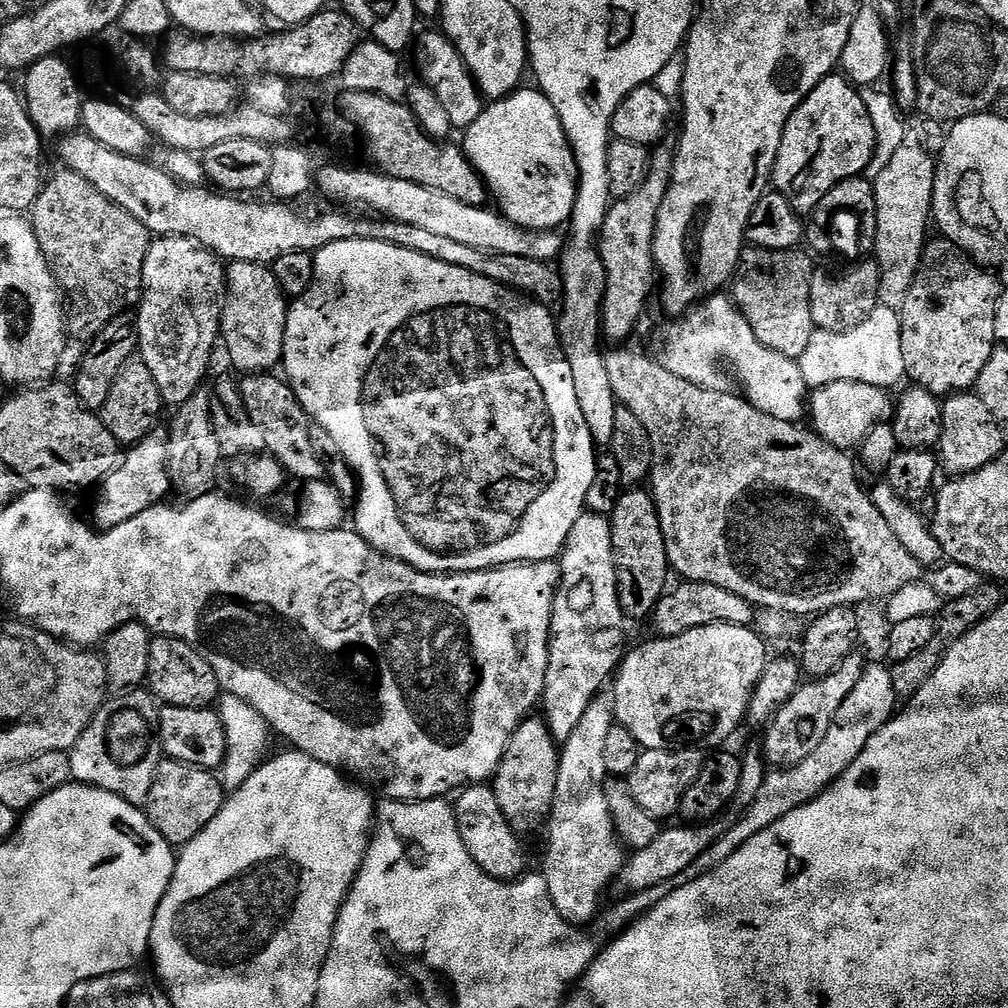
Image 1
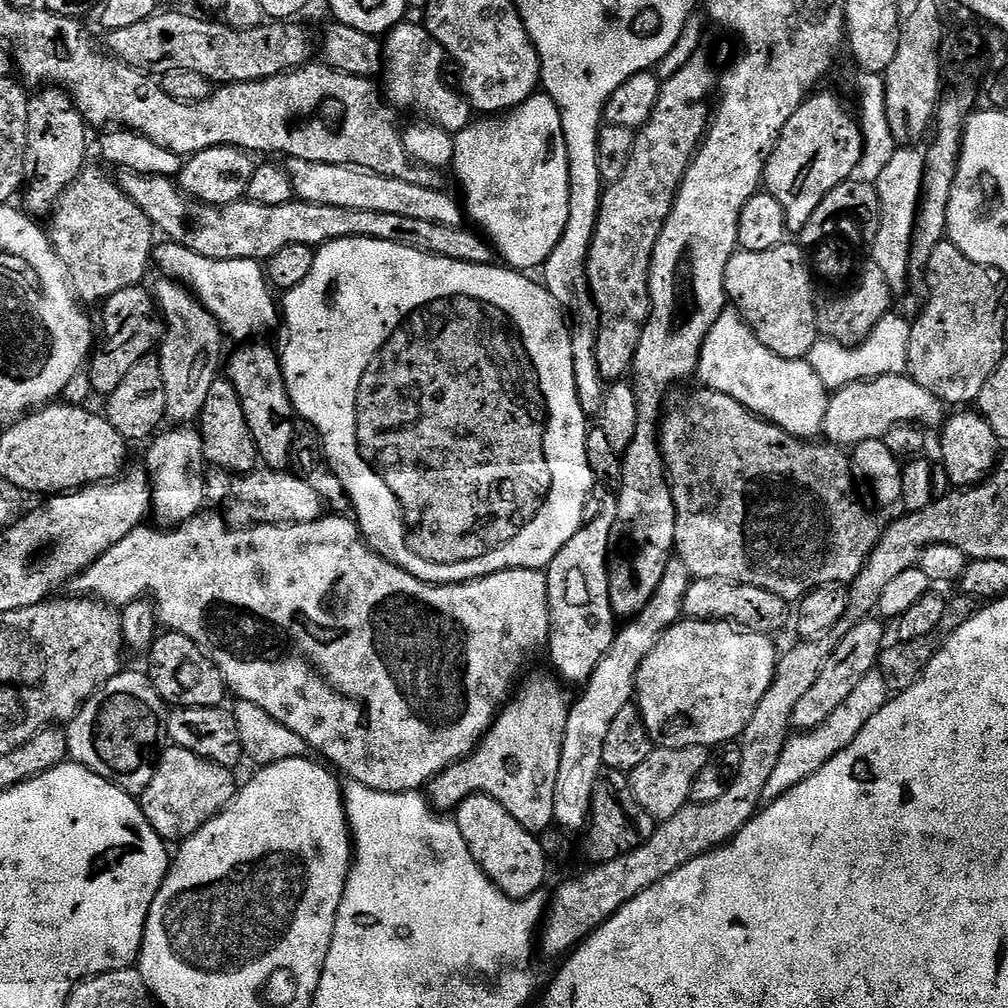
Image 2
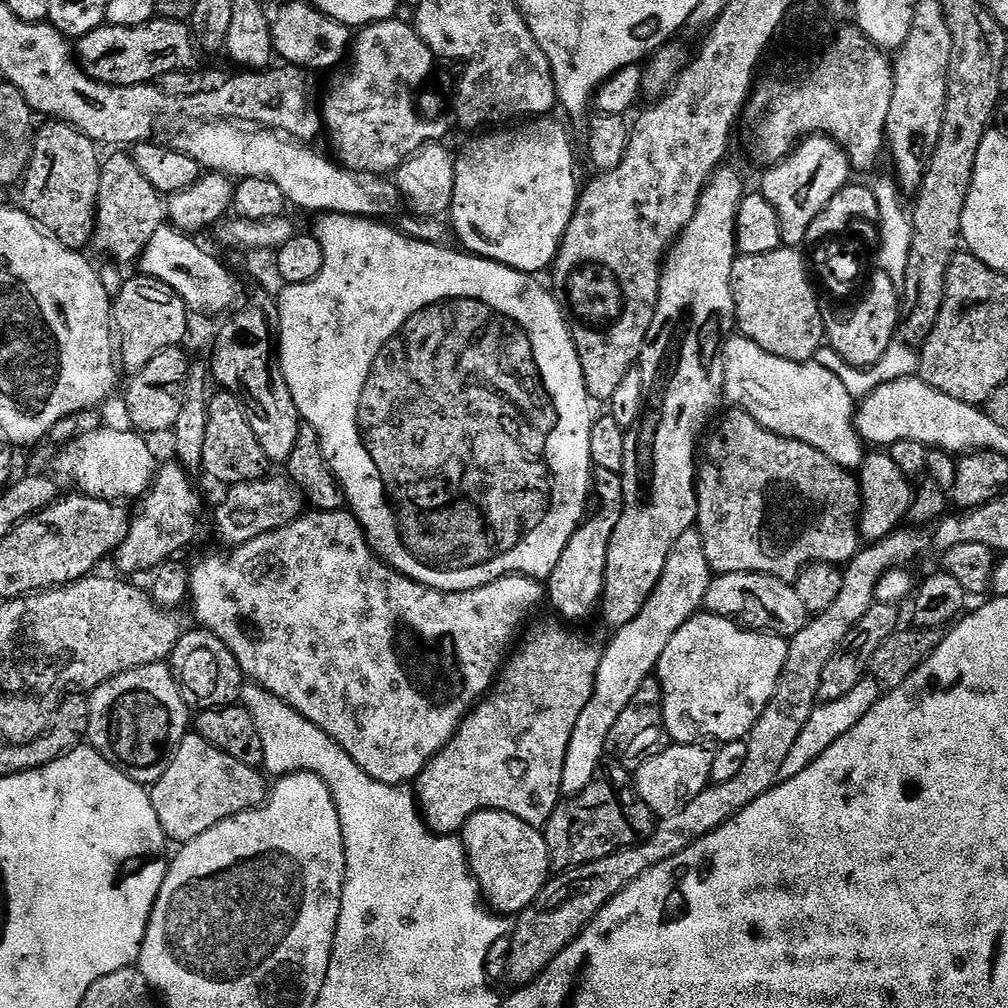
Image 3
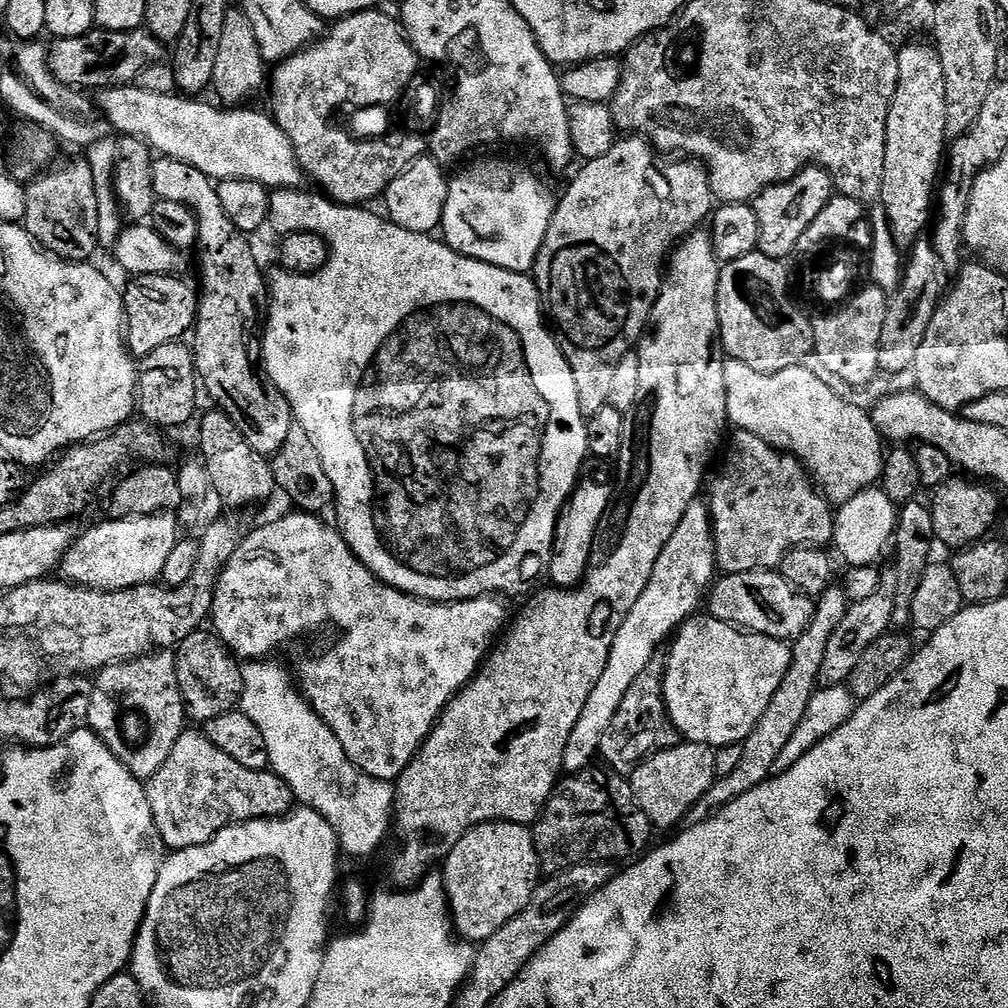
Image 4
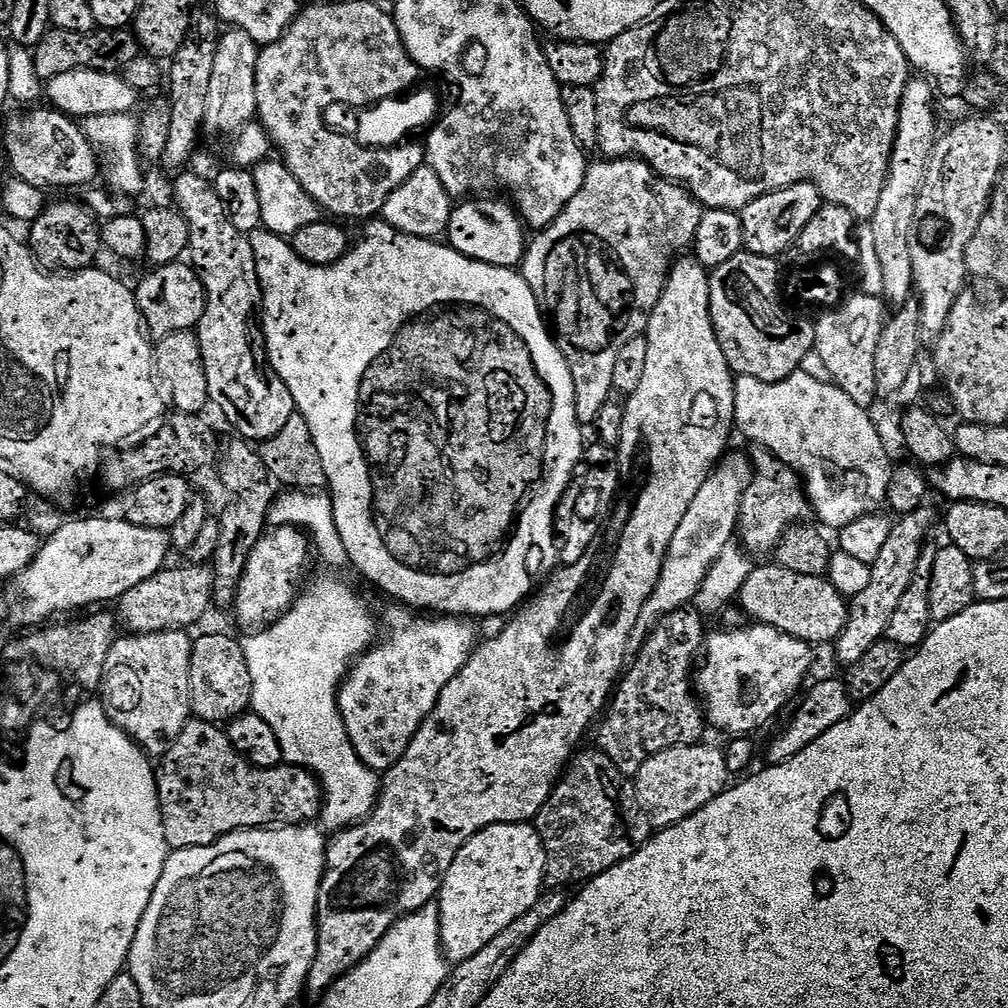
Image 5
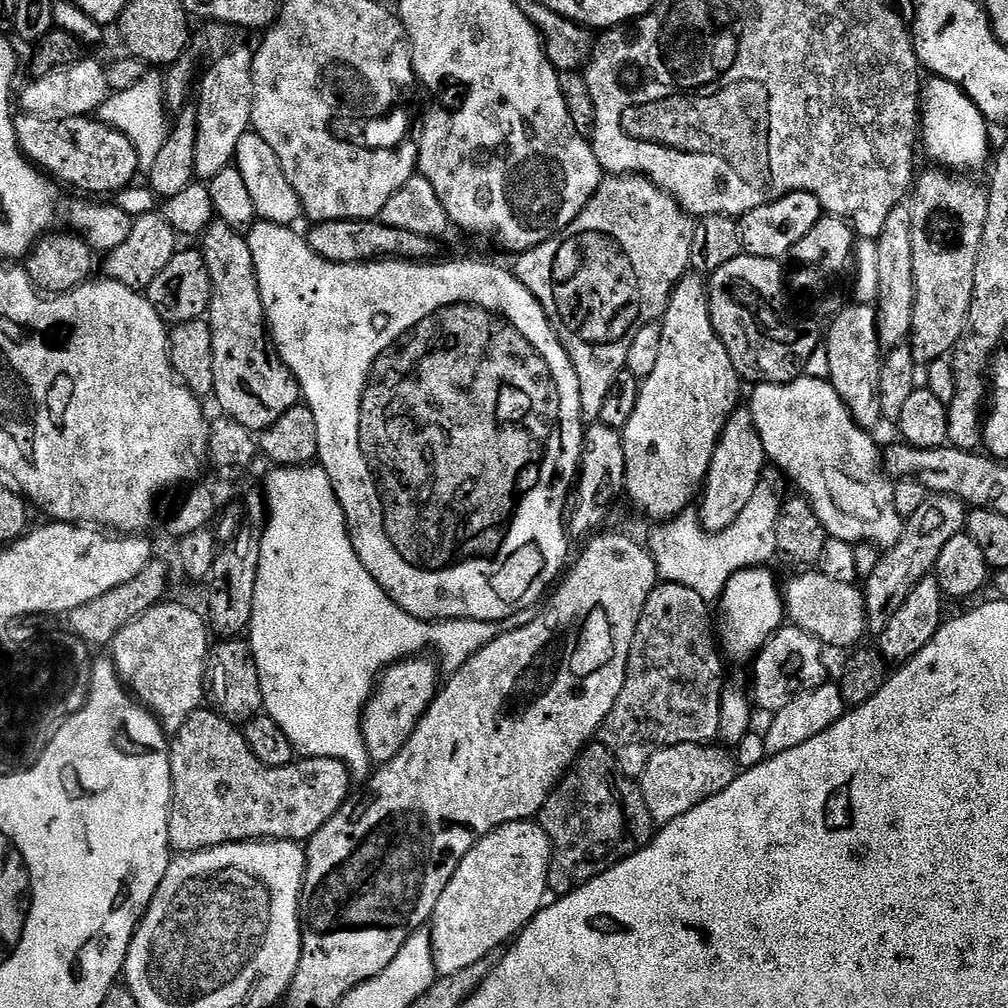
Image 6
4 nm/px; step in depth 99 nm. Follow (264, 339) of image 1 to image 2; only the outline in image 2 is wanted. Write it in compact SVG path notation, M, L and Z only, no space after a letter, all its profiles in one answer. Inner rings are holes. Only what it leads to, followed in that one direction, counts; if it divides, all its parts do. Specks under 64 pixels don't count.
M171 242L157 243L154 248L154 264L160 267L165 275L171 276L174 280L187 286L194 293L197 300L204 305L204 309L211 316L216 317L220 323L220 331L225 337L236 342L248 342L253 339L255 332L264 332L272 323L278 320L278 300L274 295L274 289L268 283L265 269L258 260L215 260L214 258L202 258L202 254L194 254L181 244Z

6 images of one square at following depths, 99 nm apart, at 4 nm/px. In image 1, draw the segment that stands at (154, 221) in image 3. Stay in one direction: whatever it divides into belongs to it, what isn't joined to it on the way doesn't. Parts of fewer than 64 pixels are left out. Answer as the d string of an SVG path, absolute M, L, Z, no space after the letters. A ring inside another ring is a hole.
M60 170L49 184L47 181L41 187L40 196L30 209L30 223L57 285L66 293L70 305L71 335L95 341L113 320L123 317L124 311L141 299L144 263L154 239L152 233L142 226L142 222L138 222L138 218L134 218L134 214L106 198L106 194L94 190L94 186L90 186L82 174L67 170Z

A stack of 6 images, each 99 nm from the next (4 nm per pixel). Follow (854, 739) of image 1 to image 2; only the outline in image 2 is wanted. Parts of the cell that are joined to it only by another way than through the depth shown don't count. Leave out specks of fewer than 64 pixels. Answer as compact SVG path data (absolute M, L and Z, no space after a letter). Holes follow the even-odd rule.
M879 671L869 672L866 678L862 678L862 682L858 682L854 694L850 694L850 698L846 698L846 702L842 702L842 706L838 706L838 710L834 710L834 714L830 714L826 722L793 735L785 743L782 754L778 758L778 766L774 766L774 774L770 774L770 782L766 786L764 796L775 798L786 794L791 788L798 786L798 782L822 770L822 766L826 766L830 758L834 758L842 749L850 746L850 742L854 742L862 726L866 726L866 722L870 722L870 718L874 718L874 714L878 714L878 710L882 710L882 706L888 703L889 699L889 690L884 685Z

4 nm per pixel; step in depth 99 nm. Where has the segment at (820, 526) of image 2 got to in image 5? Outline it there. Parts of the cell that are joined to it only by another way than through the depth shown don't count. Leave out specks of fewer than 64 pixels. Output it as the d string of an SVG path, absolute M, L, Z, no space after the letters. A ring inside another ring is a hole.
M756 446L751 450L752 484L740 507L738 536L739 539L744 539L743 547L749 553L771 553L789 528L801 523L807 517L804 515L809 515L810 501L800 475L793 468L788 468L786 462L774 458L774 454L770 454L765 448Z

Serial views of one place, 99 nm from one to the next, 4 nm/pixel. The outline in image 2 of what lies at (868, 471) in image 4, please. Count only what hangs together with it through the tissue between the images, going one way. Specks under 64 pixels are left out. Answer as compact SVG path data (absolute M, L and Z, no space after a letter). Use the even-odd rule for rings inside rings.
M725 307L718 322L709 330L700 351L699 376L703 387L734 398L755 416L777 424L791 436L816 438L821 435L829 389L824 387L818 374L814 374L807 359L782 358L762 346L735 307Z

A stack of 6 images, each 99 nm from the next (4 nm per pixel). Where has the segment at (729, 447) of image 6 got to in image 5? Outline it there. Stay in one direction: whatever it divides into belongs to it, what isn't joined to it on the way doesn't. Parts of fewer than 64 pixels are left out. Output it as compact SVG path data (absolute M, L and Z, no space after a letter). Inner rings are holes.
M735 450L729 451L724 459L702 482L702 490L698 490L698 498L690 502L690 510L686 518L682 518L682 526L678 526L678 534L668 547L668 555L664 557L662 574L651 598L640 615L640 624L655 625L664 617L680 608L687 608L699 597L700 587L708 577L708 572L733 543L740 523L740 507L744 496L752 484L752 461ZM733 536L733 540L732 540Z

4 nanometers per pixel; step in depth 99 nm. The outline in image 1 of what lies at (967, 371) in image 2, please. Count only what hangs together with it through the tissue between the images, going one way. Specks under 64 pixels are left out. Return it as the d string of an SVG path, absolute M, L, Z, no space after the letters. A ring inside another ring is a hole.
M937 239L925 243L915 284L902 309L902 362L905 377L912 379L915 387L924 388L937 398L947 398L975 389L986 362L990 362L990 354L998 347L994 318L1002 284L987 267L969 258L950 240Z

